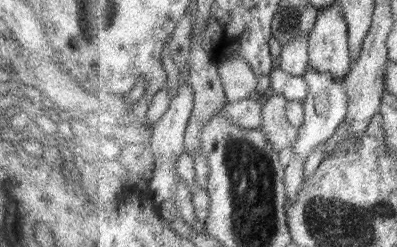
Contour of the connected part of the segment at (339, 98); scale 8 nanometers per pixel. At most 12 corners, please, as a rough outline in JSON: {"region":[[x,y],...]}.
{"region":[[309,66],[305,121],[292,150],[305,161],[348,116],[342,78]]}

